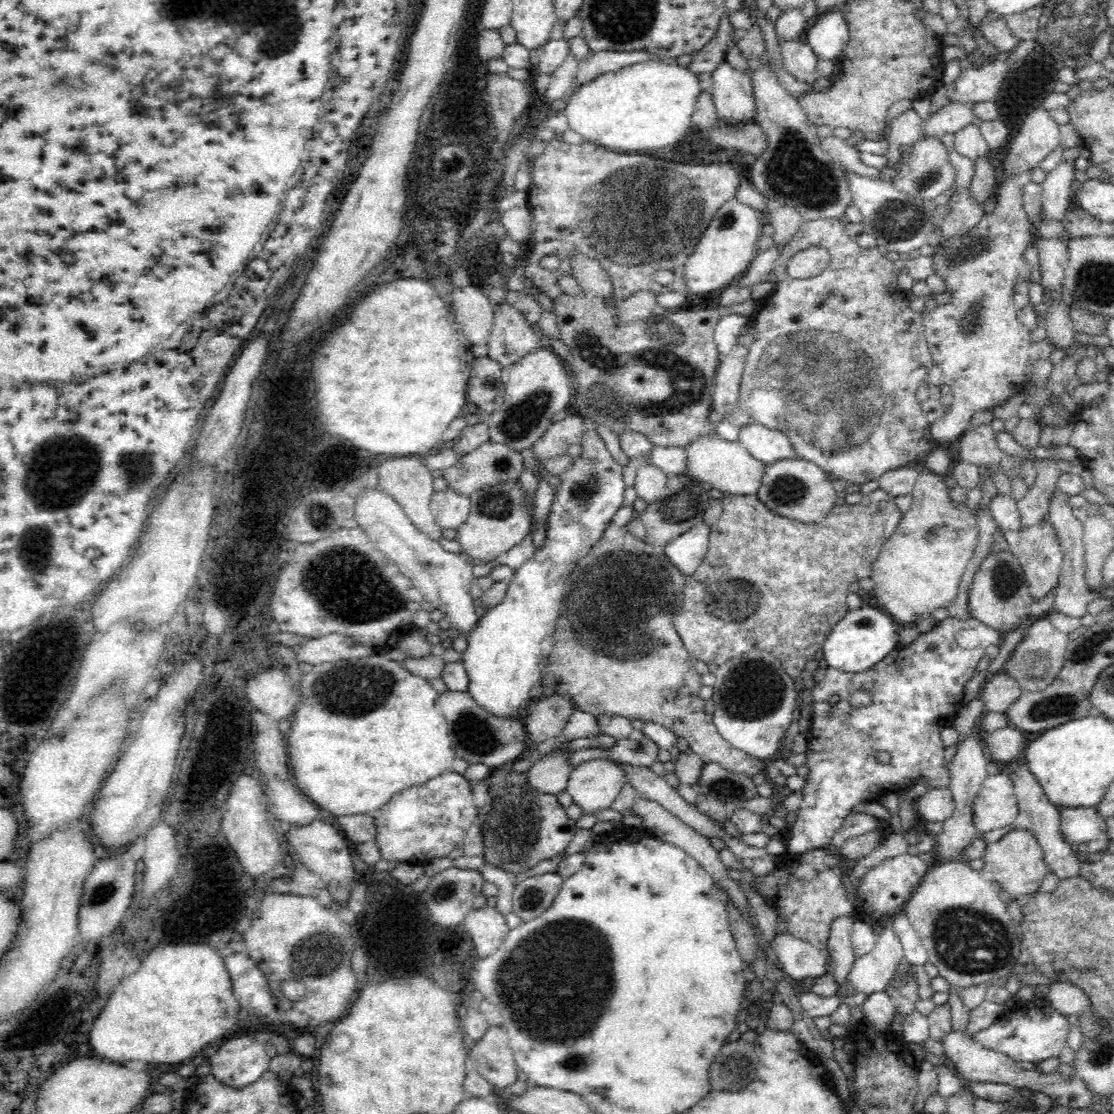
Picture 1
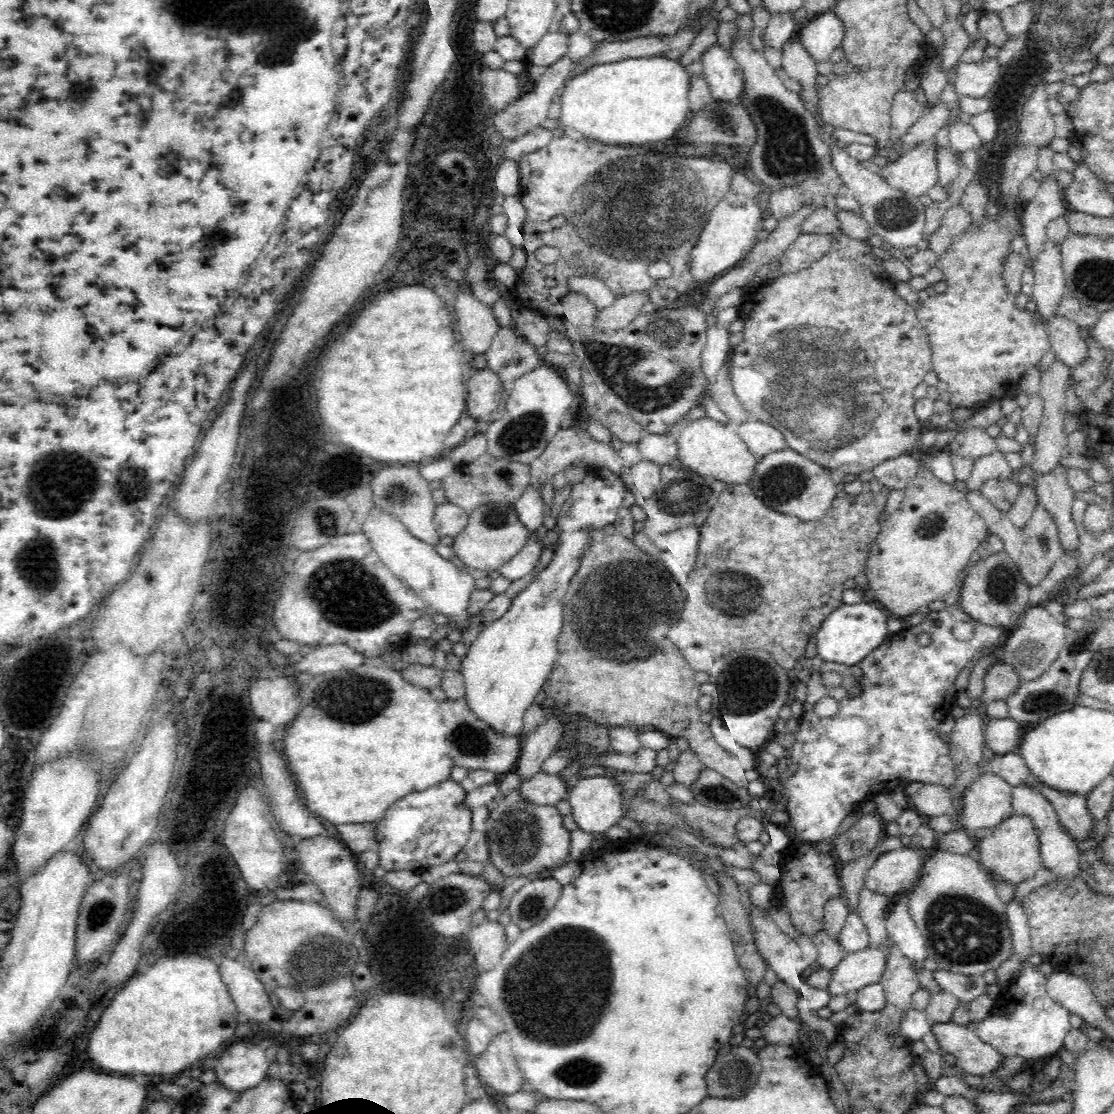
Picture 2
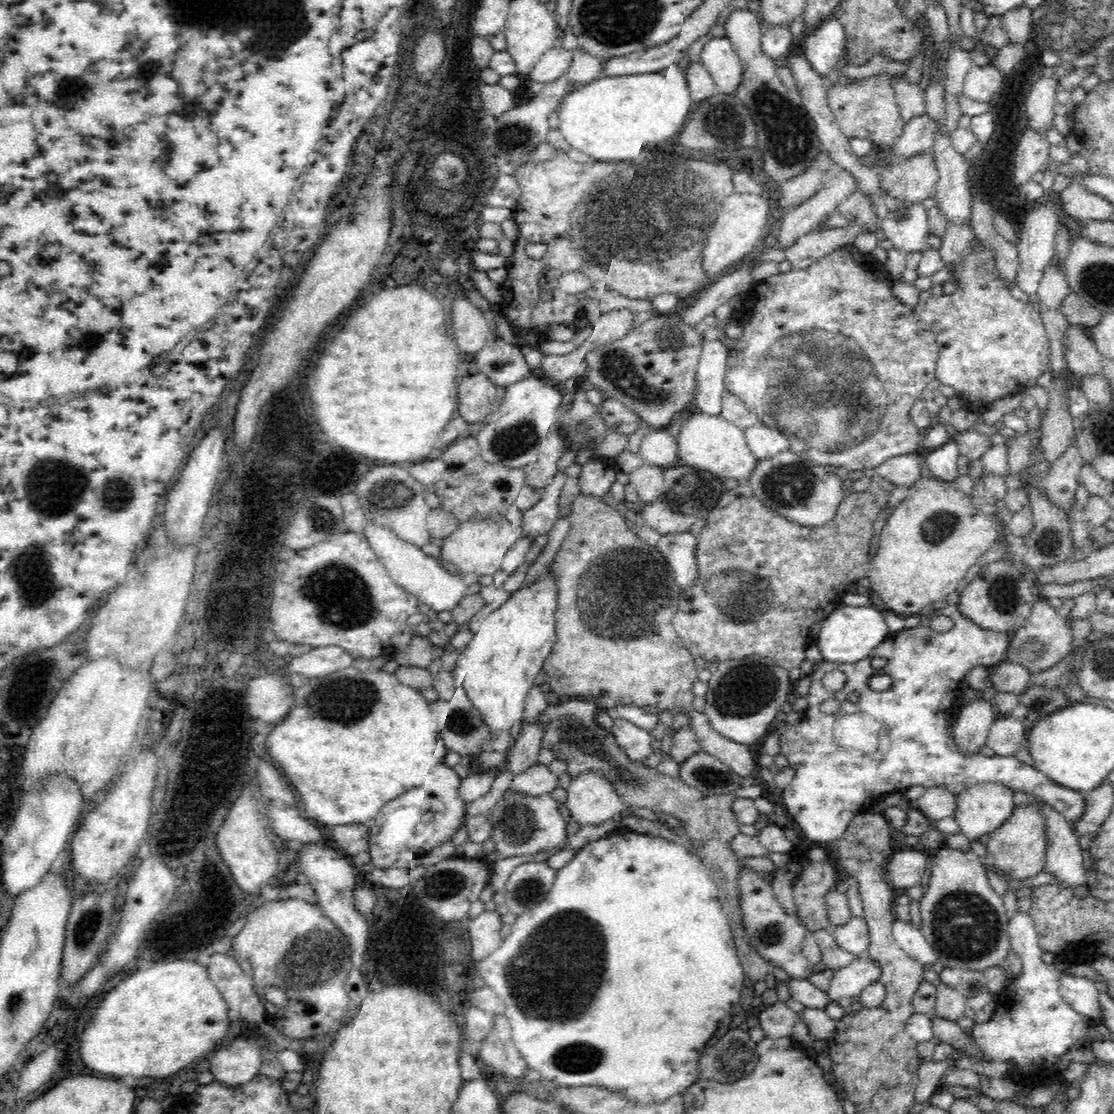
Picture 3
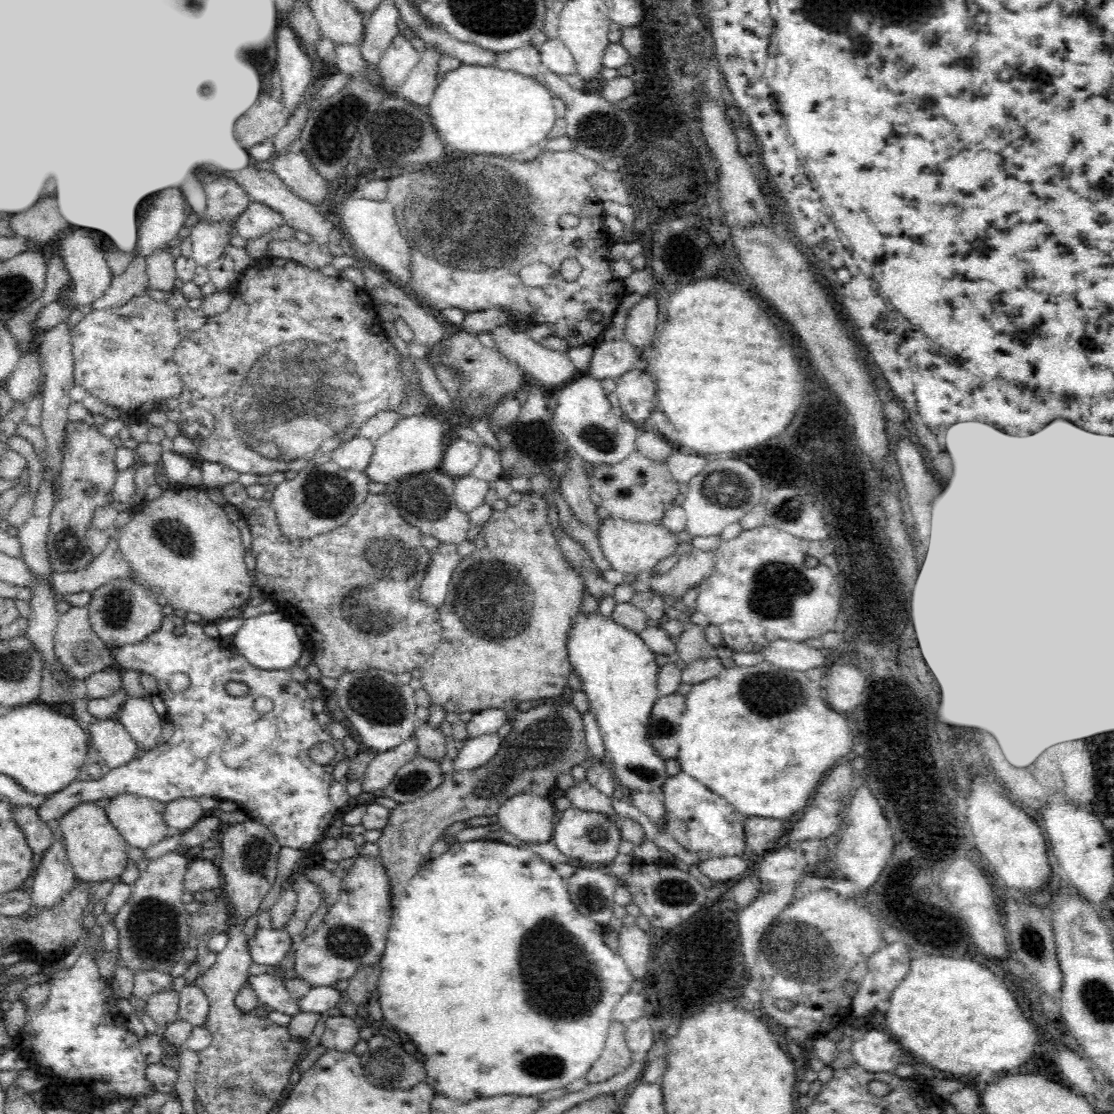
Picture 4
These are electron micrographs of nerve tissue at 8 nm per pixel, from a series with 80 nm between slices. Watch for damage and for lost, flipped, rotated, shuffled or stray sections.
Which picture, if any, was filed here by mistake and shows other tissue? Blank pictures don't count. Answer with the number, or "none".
none

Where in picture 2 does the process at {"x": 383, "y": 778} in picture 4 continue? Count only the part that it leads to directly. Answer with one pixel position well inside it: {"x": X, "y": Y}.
{"x": 614, "y": 664}

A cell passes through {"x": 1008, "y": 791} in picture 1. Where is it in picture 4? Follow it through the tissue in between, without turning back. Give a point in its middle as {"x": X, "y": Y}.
{"x": 141, "y": 822}

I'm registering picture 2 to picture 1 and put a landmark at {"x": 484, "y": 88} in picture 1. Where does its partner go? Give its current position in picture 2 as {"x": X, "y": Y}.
{"x": 481, "y": 80}

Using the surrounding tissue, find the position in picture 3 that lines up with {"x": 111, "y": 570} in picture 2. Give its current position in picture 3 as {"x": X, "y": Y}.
{"x": 105, "y": 570}

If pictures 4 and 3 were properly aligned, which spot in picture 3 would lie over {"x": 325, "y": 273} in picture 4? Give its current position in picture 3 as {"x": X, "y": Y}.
{"x": 791, "y": 265}

